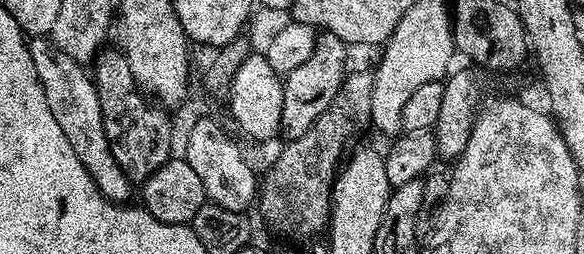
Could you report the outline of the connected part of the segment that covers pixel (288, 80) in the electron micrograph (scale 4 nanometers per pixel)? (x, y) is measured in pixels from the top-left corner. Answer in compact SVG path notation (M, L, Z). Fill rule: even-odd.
M320 32L313 55L309 55L309 59L301 63L301 67L297 67L282 78L281 133L284 138L305 135L305 131L309 131L309 127L313 127L313 123L317 123L319 116L331 106L333 99L339 94L344 77L349 72L347 53L349 53L349 46L341 39L337 39L337 35Z

